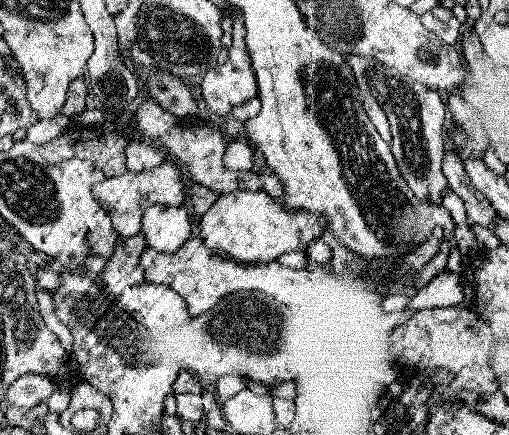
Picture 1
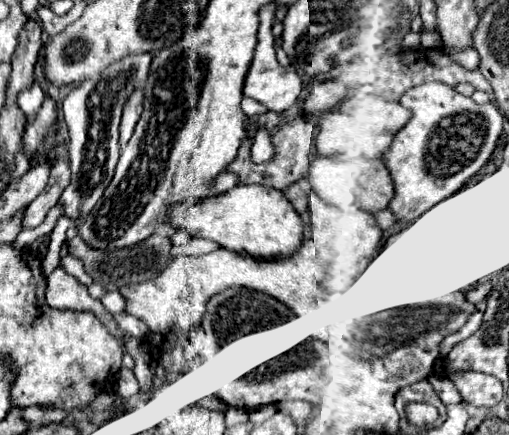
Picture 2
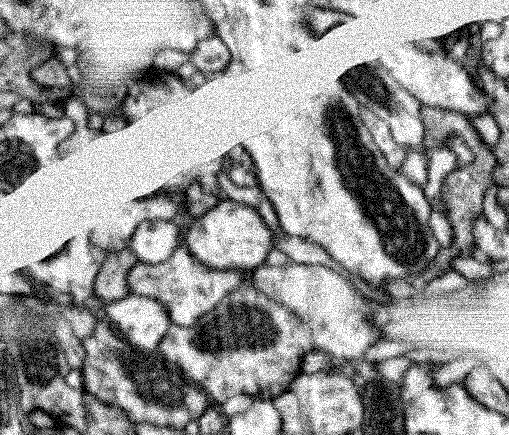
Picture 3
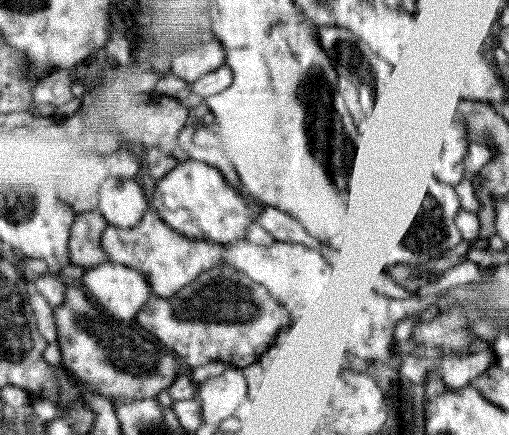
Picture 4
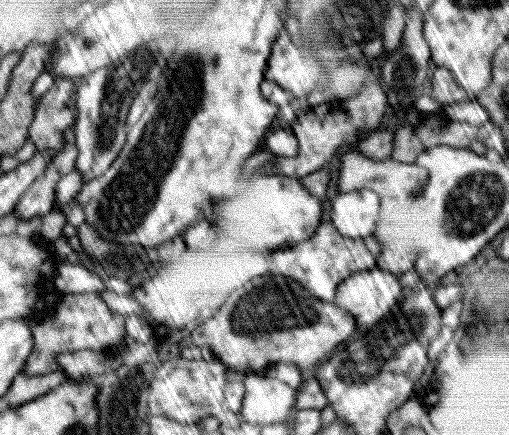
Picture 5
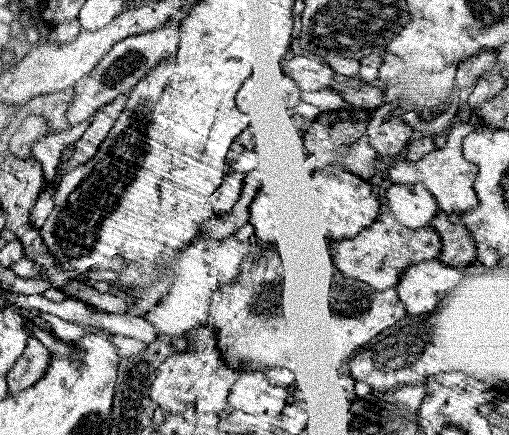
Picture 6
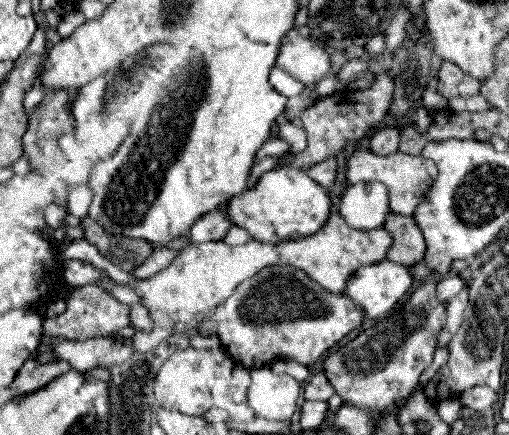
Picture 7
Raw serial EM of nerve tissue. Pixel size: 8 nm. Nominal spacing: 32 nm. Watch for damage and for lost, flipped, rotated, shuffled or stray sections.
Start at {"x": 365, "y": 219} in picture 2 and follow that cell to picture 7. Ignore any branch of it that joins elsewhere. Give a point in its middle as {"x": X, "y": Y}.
{"x": 379, "y": 288}

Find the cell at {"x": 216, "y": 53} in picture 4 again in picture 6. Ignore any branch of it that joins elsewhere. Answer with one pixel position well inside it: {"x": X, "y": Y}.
{"x": 311, "y": 74}

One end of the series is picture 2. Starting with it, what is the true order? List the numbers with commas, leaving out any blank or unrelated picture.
2, 1, 5, 7, 4, 3, 6

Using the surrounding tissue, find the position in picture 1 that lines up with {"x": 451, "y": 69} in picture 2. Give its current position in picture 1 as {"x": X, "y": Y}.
{"x": 53, "y": 147}

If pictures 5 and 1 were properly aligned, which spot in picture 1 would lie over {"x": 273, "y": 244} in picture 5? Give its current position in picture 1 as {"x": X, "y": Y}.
{"x": 245, "y": 259}

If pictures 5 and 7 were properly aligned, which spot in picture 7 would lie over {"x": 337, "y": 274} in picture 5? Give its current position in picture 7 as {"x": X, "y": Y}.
{"x": 344, "y": 265}

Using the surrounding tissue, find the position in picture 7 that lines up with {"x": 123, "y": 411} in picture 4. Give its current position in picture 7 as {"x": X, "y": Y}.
{"x": 375, "y": 411}

